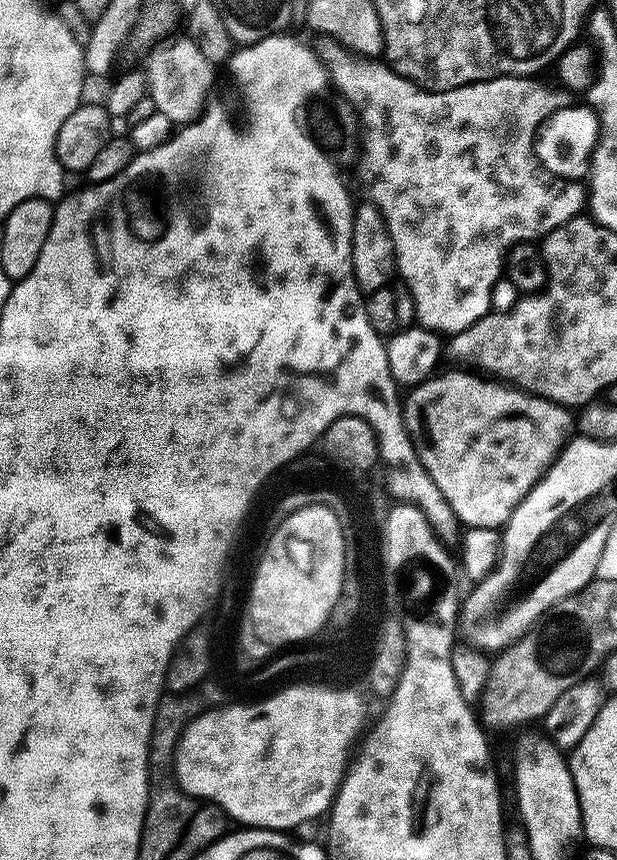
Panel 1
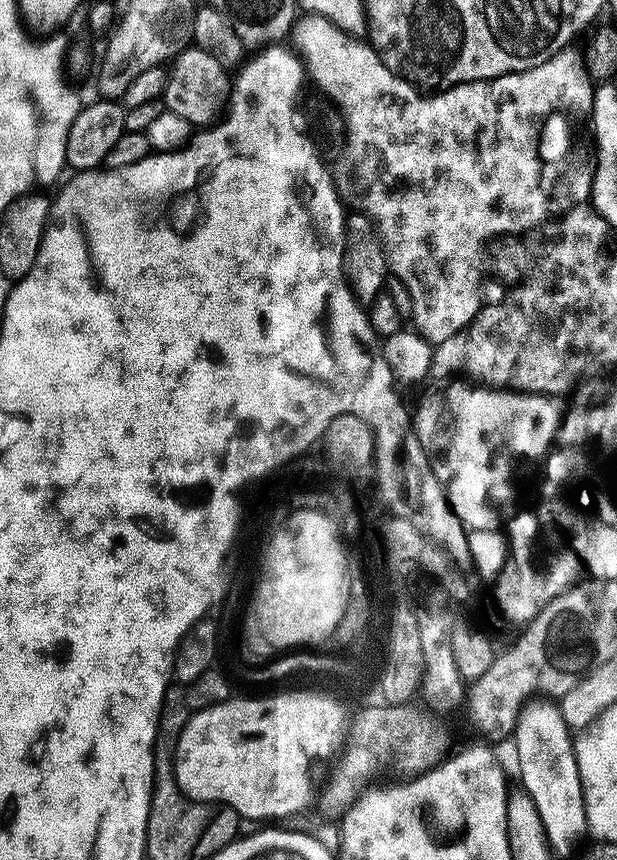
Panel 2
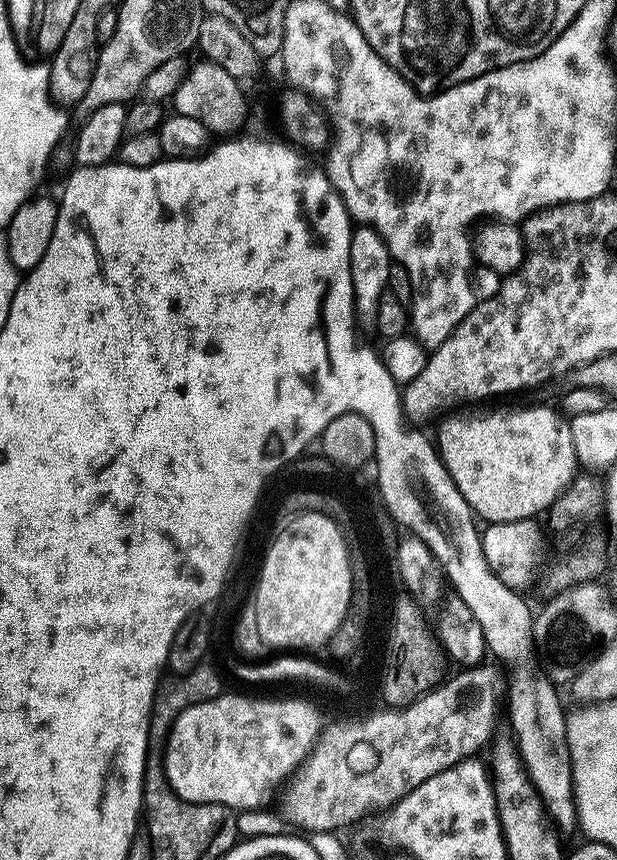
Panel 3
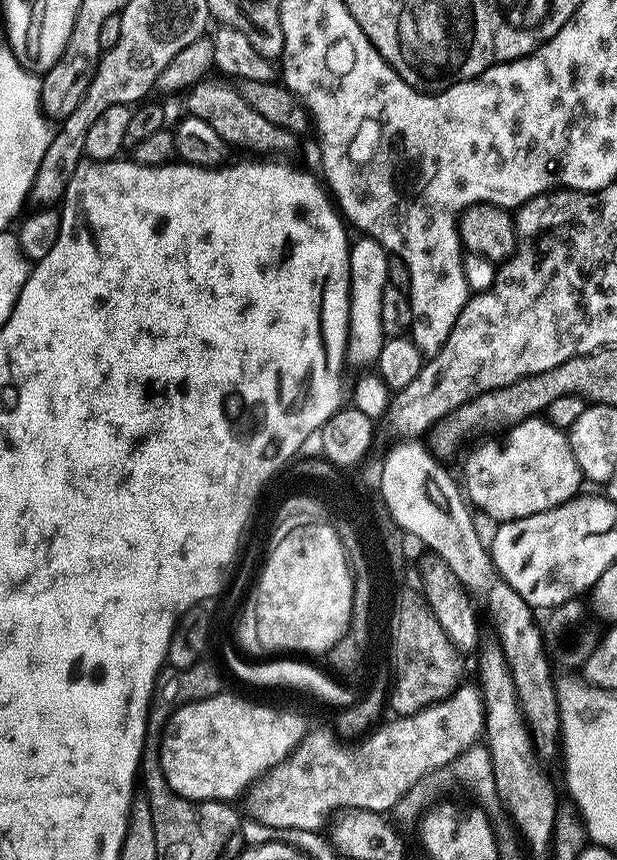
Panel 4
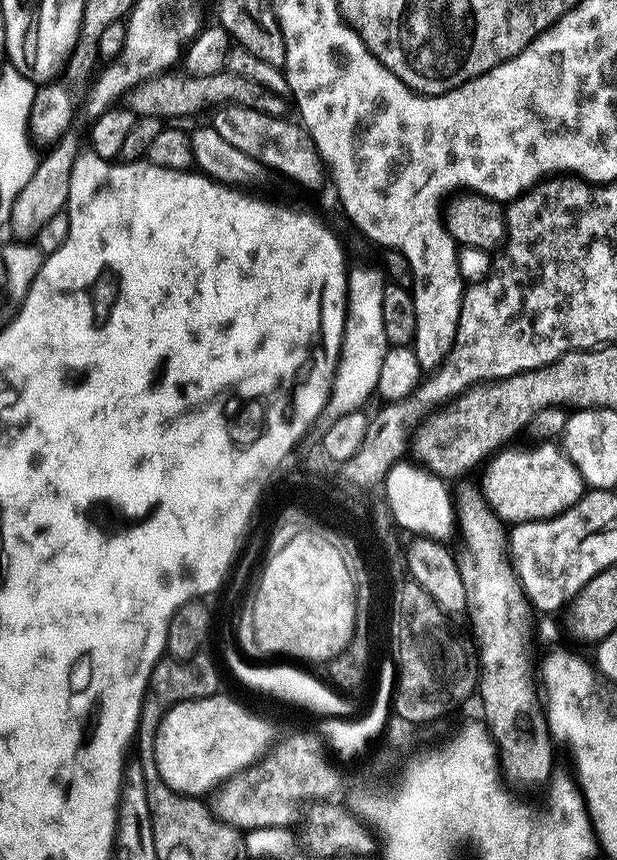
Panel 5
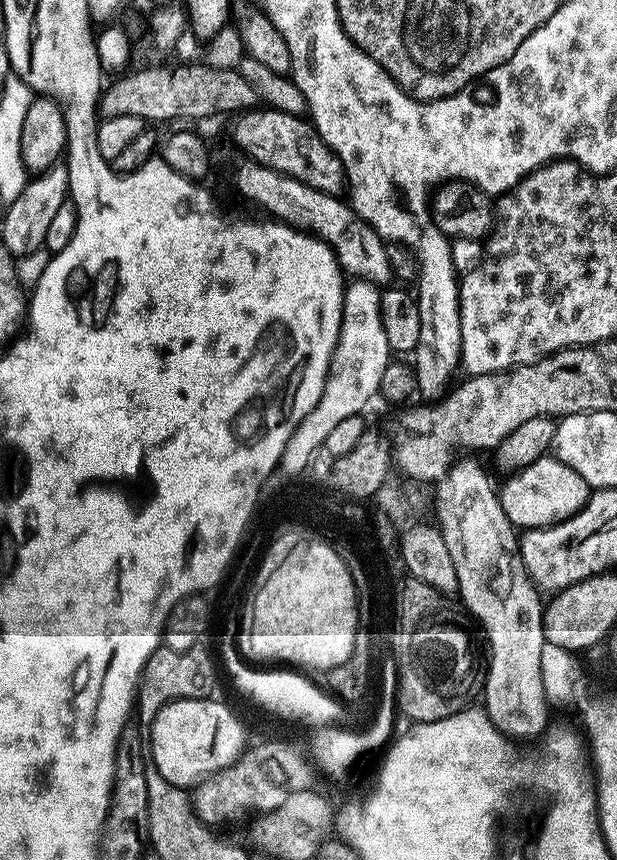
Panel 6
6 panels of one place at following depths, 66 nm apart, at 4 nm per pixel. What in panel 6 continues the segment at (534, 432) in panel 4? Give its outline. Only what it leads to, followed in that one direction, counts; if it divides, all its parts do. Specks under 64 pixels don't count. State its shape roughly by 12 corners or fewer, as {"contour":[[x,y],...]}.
{"contour":[[546,454],[498,495],[520,530],[549,528],[588,507],[590,489]]}

